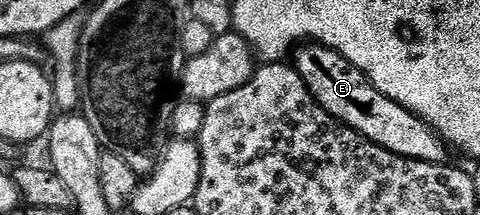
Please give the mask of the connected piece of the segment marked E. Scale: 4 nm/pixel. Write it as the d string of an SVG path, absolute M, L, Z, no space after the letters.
M315 42L297 47L295 52L296 73L302 78L302 82L306 82L310 94L314 94L322 110L326 110L334 118L338 118L346 126L365 136L370 142L390 150L390 154L435 164L449 163L449 145L440 139L436 129L431 128L421 116L415 116L398 102L386 98L386 94L378 91L368 81L366 74L358 70L358 66L342 58L342 54L338 54L333 48L326 47L325 44Z

